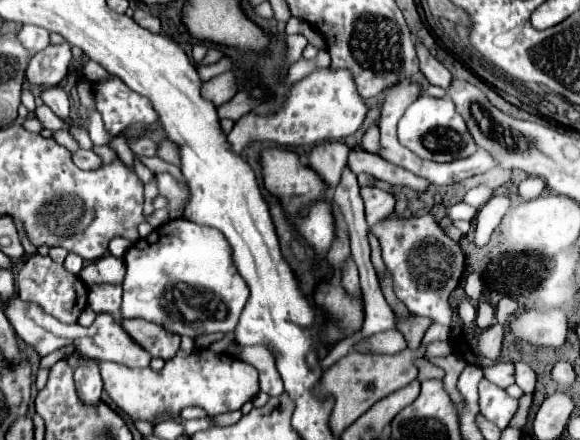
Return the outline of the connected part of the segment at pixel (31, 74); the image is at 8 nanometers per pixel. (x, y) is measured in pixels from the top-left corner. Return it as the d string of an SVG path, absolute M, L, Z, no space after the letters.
M49 45L47 49L35 53L29 61L25 79L31 89L45 89L59 85L67 75L67 67L71 63L71 45Z

